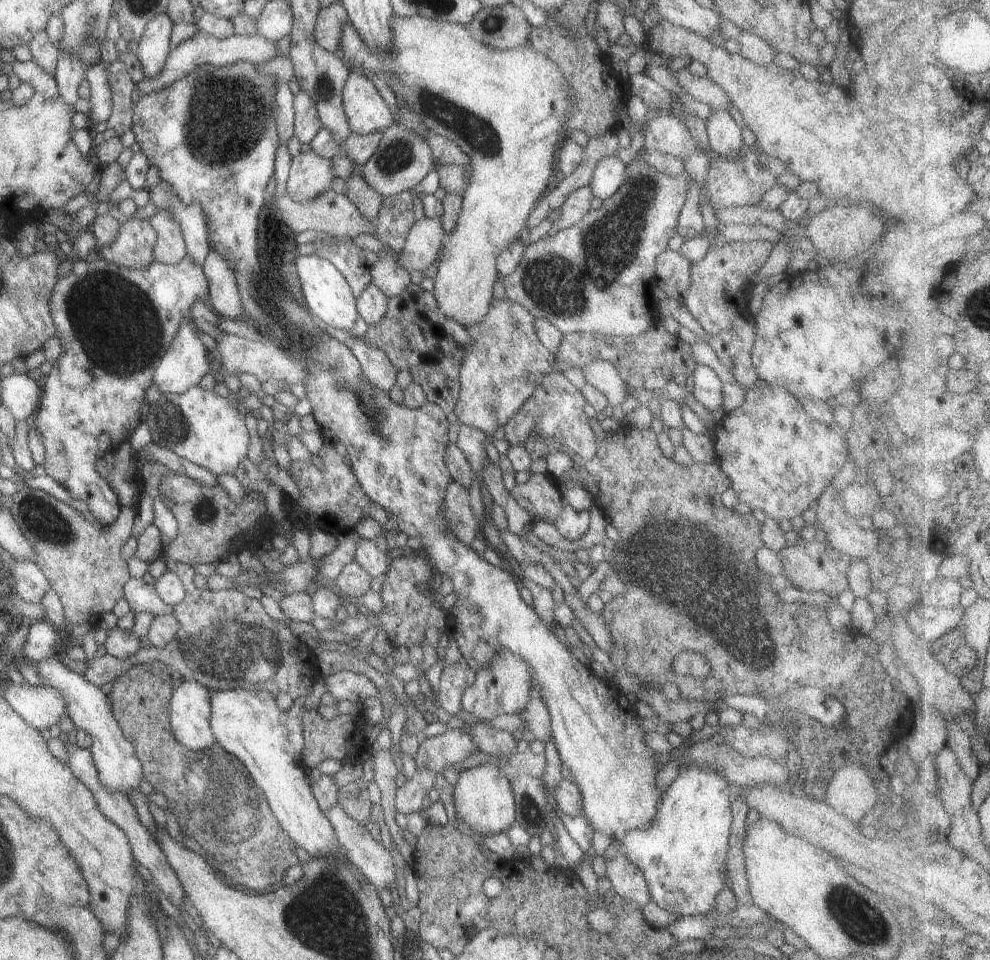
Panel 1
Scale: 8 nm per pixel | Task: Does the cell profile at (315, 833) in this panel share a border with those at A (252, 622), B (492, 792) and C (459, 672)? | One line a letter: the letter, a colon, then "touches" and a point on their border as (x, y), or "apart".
A: touches (242, 688)
B: apart
C: apart

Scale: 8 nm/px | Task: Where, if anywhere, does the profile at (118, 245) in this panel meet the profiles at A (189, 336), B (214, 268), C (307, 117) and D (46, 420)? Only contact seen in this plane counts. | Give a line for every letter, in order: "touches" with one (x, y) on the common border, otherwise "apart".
A: apart
B: apart
C: apart
D: touches (120, 266)

